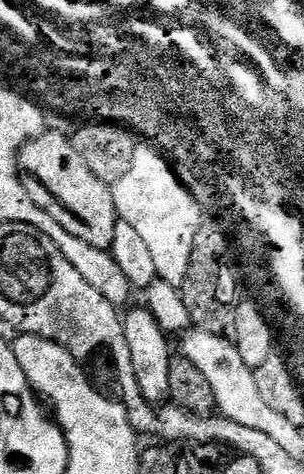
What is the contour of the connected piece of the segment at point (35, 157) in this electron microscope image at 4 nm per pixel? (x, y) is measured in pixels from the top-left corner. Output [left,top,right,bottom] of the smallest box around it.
[18,130,119,251]

